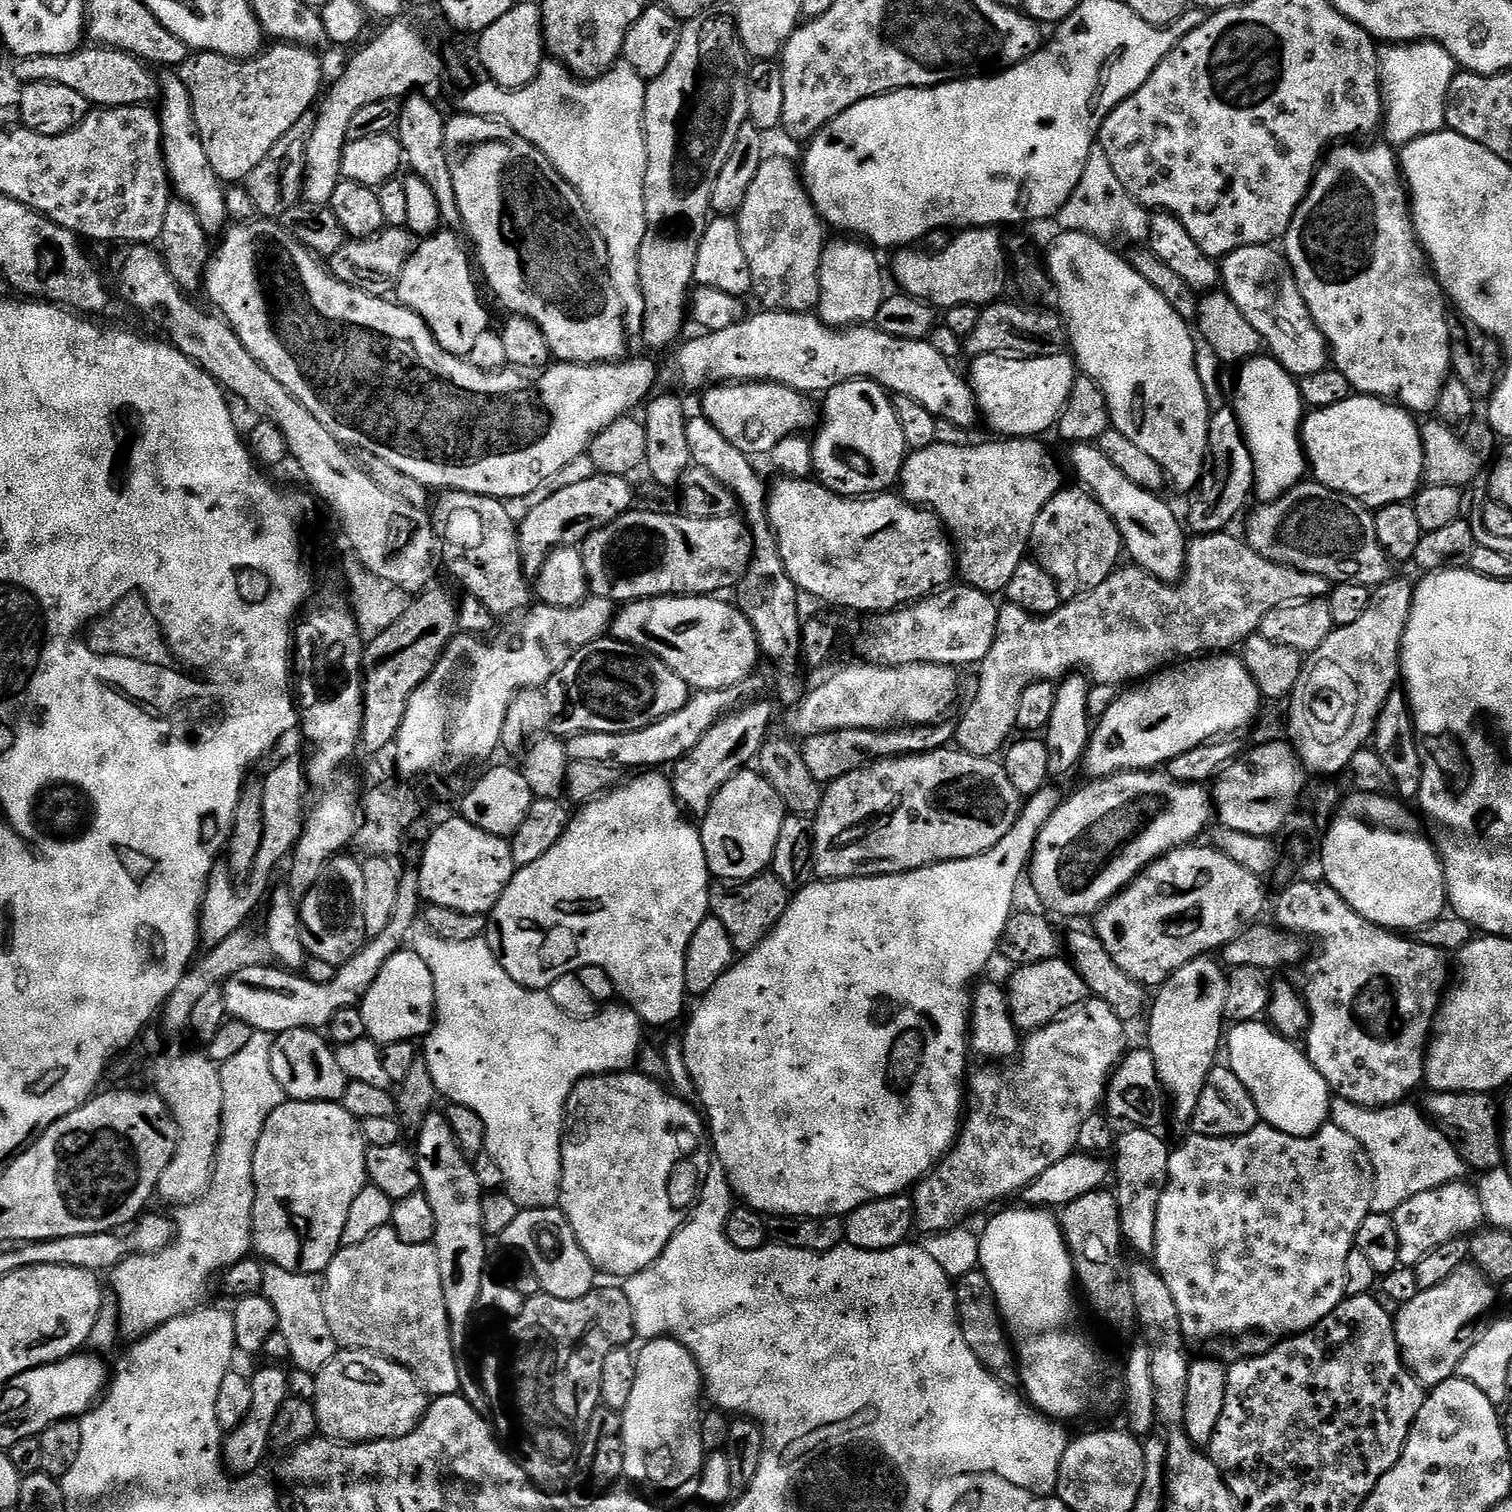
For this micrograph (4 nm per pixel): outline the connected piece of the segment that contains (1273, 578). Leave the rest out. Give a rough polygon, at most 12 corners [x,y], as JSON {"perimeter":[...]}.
{"perimeter":[[1224,530],[1167,584],[1120,566],[1049,616],[1001,603],[956,728],[995,757],[1030,682],[1124,686],[1235,649],[1326,578]]}

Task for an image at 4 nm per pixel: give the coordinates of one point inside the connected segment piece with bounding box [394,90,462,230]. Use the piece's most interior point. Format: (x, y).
(421, 130)

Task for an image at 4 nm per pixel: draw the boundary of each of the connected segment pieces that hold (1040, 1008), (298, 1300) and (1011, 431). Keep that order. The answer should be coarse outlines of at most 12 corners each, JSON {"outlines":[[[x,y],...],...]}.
{"outlines":[[[1067,959],[1017,967],[1006,983],[1017,1028],[1044,1028],[1089,999]],[[264,1264],[292,1368],[317,1373],[338,1345],[320,1276]],[[1071,355],[975,357],[970,383],[1000,438],[1057,427]]]}

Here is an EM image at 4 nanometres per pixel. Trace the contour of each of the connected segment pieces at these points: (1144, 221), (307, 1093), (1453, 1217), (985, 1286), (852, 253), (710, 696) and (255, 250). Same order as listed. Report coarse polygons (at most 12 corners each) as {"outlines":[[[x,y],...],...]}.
{"outlines":[[[1106,150],[1054,217],[1063,231],[1147,241],[1150,212],[1118,182]],[[319,1031],[273,1039],[270,1067],[290,1100],[343,1099],[349,1078]],[[1458,1179],[1391,1213],[1401,1265],[1485,1223],[1475,1187]],[[983,1271],[957,1279],[962,1338],[1003,1384],[1018,1368]],[[829,239],[818,315],[868,326],[886,298],[877,249]],[[696,692],[633,732],[579,732],[568,759],[652,770],[681,760],[741,703]],[[272,218],[207,303],[338,438],[513,502],[656,364],[484,372]]]}

